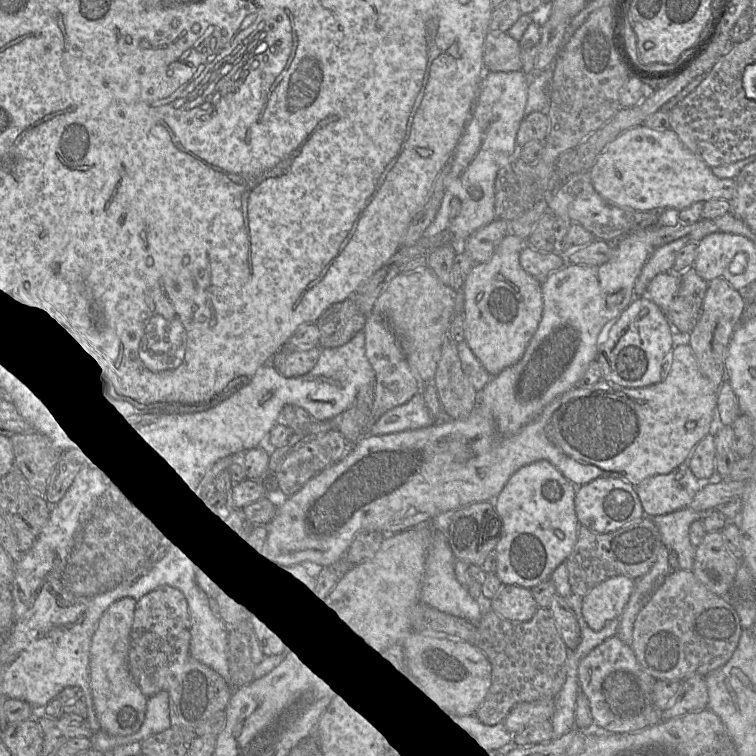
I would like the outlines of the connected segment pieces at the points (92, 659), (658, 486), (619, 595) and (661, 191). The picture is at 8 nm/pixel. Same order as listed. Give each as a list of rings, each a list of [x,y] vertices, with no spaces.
[[[122,598],[114,602],[101,616],[92,636],[89,657],[89,683],[93,706],[101,730],[111,736],[136,733],[145,719],[147,697],[129,672],[128,651],[137,601]]]
[[[687,461],[668,474],[649,477],[633,486],[646,516],[668,514],[688,507],[695,494],[701,489],[702,481],[691,471]]]
[[[625,576],[609,578],[582,597],[582,616],[594,631],[601,630],[607,622],[618,619],[634,587],[634,581]]]
[[[643,125],[629,129],[607,145],[589,170],[596,192],[607,202],[638,212],[678,212],[695,202],[722,199],[731,202],[736,194],[736,180],[720,179],[695,156],[673,130],[658,131]]]

